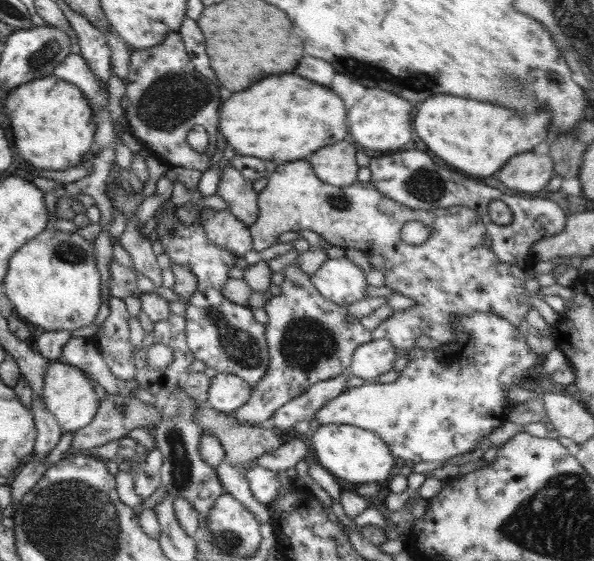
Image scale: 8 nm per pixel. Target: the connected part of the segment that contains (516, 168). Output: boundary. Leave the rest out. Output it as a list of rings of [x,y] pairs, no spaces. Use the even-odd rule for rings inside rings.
[[[531,150],[509,158],[497,172],[497,180],[501,180],[511,190],[515,188],[517,194],[524,196],[525,192],[533,194],[546,189],[554,174],[552,158],[549,155],[538,155]]]

